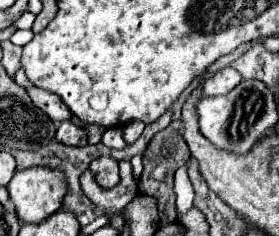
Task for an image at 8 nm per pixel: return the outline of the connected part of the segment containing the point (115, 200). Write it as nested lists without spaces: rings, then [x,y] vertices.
[[[121,161],[119,167],[121,167],[121,171],[119,171],[121,181],[119,181],[113,189],[103,189],[103,187],[99,187],[97,181],[95,181],[95,175],[93,175],[91,171],[83,173],[83,179],[81,179],[81,189],[83,189],[83,193],[85,193],[97,207],[101,207],[107,215],[119,213],[119,211],[137,195],[137,185],[135,185],[133,175],[131,175],[131,163],[129,163],[129,161]]]

